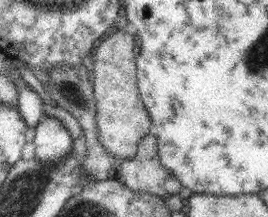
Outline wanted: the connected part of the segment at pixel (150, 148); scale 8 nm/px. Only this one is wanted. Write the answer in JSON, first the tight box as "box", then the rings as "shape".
{"box":[116,133,183,199],"shape":[[[148,133],[130,160],[117,163],[116,174],[133,191],[149,192],[165,199],[168,195],[178,195],[183,184],[160,164],[157,144],[156,136]]]}

